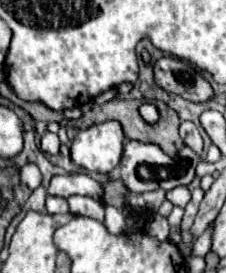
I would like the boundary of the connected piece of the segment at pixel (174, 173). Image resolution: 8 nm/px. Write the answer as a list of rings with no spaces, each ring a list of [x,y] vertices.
[[[126,139],[124,151],[122,151],[122,161],[120,161],[120,179],[132,193],[146,193],[146,191],[156,191],[156,189],[170,191],[174,187],[188,185],[194,179],[194,169],[198,165],[198,161],[200,161],[198,155],[186,145],[180,149],[178,159],[172,159],[158,145]]]

